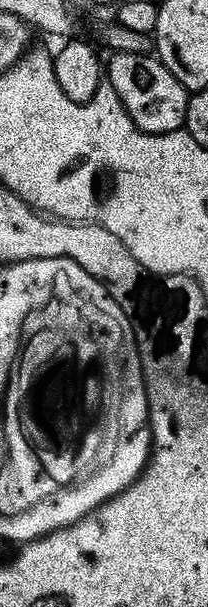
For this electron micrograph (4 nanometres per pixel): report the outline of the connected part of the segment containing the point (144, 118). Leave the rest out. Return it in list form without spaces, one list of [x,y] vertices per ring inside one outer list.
[[[114,51],[110,56],[110,60],[107,60],[107,82],[115,90],[115,94],[119,94],[131,122],[135,122],[135,126],[141,132],[150,132],[151,134],[182,131],[185,127],[185,115],[191,93],[188,88],[183,87],[179,78],[175,78],[175,74],[171,74],[171,70],[167,70],[167,66],[153,54]]]

